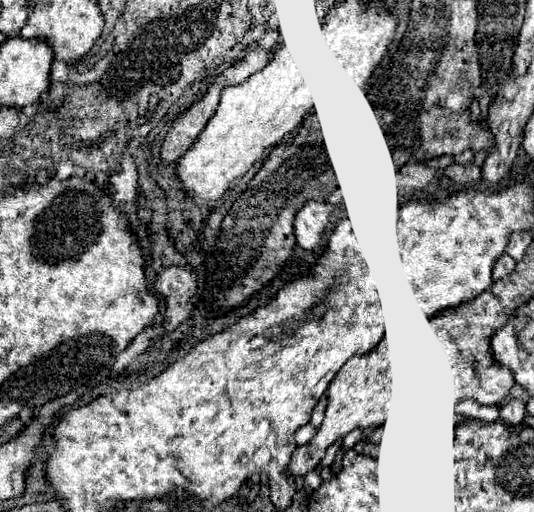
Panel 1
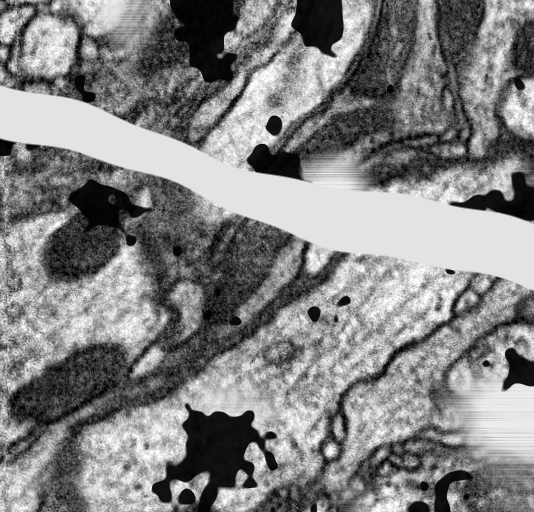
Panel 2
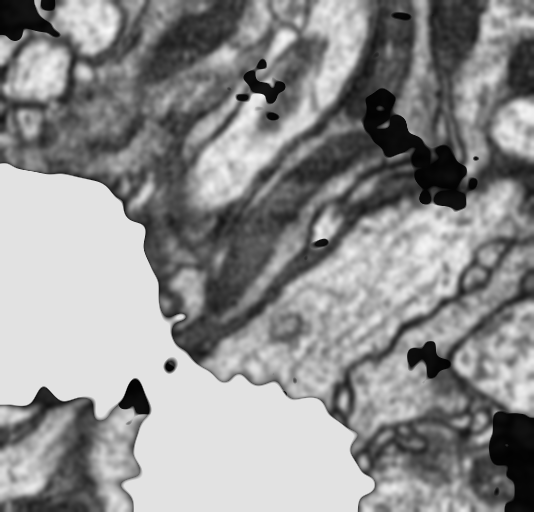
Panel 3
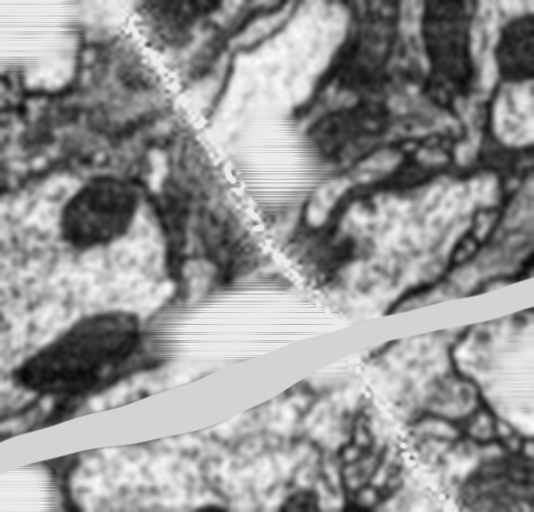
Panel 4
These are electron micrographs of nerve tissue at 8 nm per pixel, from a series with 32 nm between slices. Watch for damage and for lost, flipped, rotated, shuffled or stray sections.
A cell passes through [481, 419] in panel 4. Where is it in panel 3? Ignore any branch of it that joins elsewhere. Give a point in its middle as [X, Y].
[480, 421]

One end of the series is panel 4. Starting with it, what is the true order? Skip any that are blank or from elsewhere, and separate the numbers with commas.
4, 1, 2, 3

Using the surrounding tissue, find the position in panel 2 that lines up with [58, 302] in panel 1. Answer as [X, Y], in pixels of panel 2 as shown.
[75, 310]

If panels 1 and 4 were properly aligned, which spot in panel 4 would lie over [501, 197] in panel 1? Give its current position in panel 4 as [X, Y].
[471, 177]

